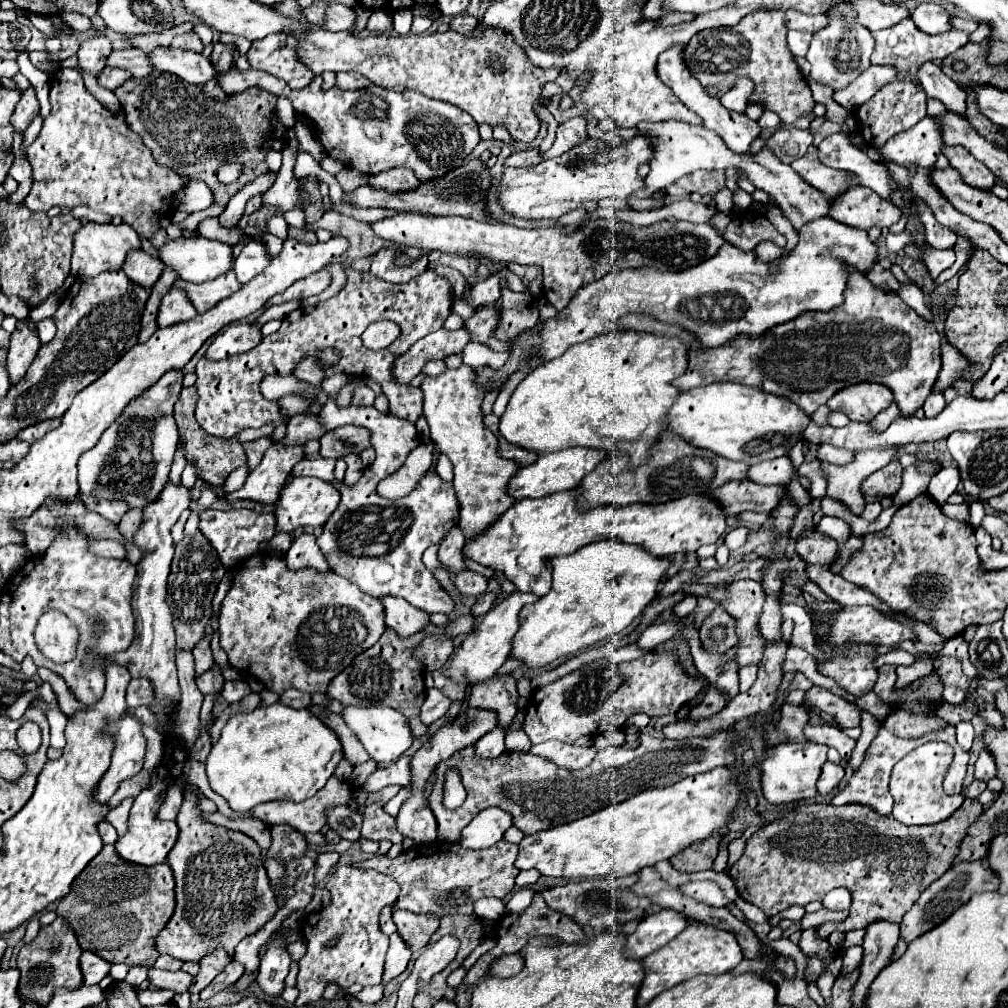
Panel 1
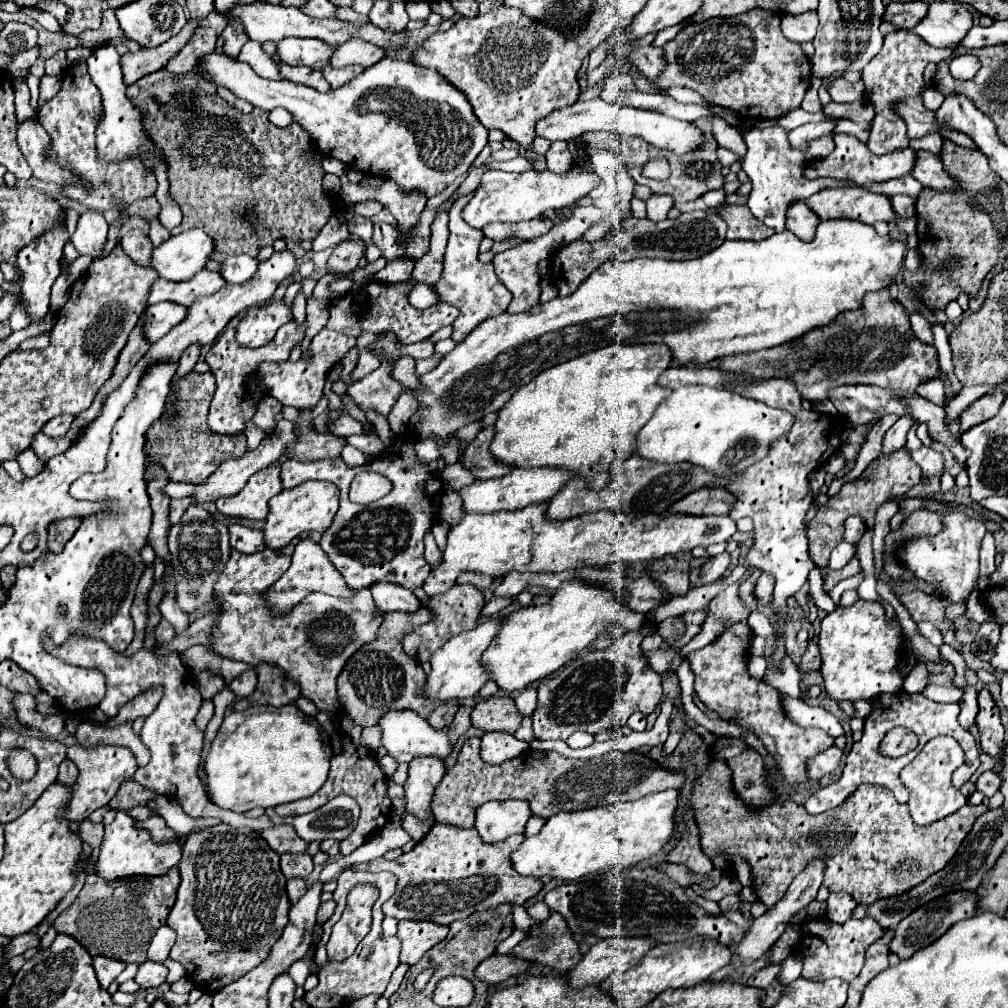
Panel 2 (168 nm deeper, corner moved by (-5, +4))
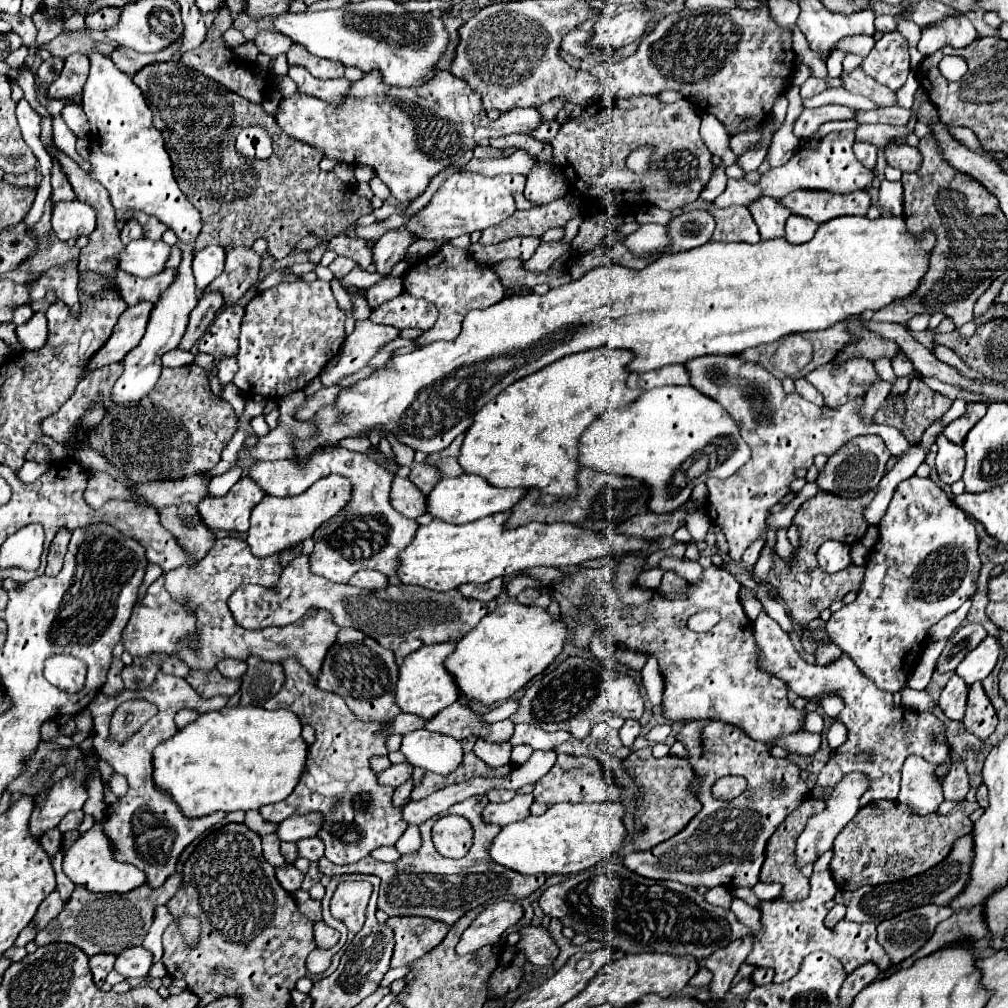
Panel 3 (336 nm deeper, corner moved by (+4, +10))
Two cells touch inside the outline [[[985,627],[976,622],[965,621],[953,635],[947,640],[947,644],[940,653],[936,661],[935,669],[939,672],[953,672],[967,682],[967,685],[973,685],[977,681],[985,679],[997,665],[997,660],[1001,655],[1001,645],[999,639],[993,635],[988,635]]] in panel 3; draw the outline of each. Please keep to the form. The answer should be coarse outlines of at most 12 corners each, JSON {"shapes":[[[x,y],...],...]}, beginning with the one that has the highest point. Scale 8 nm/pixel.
{"shapes":[[[965,621],[947,640],[936,661],[953,672],[985,637],[985,627]],[[999,639],[985,640],[956,666],[968,686],[993,671],[1000,655]]]}

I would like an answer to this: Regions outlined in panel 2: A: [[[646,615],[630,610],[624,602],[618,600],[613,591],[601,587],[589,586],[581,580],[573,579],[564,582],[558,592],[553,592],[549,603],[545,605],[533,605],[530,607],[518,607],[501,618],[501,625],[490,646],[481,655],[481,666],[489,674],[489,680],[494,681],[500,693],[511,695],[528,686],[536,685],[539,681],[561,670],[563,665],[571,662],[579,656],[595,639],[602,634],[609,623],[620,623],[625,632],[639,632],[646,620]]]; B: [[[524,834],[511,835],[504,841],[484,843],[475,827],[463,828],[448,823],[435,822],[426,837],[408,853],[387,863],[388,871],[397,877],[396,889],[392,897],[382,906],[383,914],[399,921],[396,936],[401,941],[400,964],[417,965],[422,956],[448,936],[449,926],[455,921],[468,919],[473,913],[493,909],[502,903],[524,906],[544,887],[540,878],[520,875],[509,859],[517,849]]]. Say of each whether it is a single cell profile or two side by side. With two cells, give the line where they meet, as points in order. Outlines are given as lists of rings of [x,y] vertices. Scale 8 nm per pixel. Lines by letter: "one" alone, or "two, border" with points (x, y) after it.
A: one
B: two, border (399, 922), (402, 919), (427, 920), (448, 926)

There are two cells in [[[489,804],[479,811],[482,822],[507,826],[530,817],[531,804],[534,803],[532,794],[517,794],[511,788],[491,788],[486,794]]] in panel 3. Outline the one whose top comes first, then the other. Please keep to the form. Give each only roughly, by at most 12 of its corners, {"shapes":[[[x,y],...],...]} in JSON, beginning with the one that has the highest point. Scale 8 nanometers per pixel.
{"shapes":[[[491,788],[487,791],[489,802],[501,803],[513,799],[517,790]],[[532,794],[489,802],[479,819],[507,826],[530,817]]]}

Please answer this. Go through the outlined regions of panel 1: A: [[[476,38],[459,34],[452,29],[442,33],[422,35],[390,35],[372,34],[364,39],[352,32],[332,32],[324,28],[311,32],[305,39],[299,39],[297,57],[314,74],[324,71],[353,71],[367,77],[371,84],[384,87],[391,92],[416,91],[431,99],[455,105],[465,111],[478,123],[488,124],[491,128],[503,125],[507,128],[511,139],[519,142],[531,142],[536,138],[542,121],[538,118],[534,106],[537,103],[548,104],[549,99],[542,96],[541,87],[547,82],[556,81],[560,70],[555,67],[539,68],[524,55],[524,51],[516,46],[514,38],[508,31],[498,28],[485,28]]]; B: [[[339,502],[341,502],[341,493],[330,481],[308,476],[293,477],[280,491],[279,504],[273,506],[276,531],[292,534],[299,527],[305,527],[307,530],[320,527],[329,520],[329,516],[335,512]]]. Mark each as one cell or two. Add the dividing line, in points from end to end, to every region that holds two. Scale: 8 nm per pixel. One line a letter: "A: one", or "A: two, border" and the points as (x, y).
A: one
B: one

